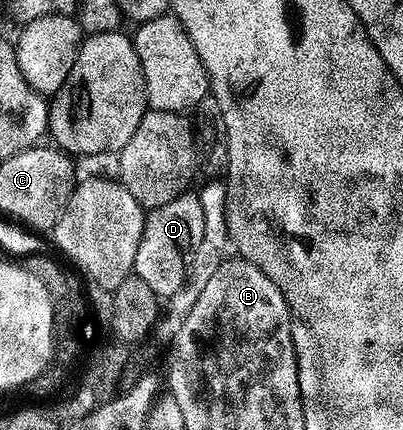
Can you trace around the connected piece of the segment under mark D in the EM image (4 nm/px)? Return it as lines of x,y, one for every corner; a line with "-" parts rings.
189,190
174,198
174,202
166,202
166,206
153,208
145,215
135,275
149,283
156,296
173,296
188,279
190,257
196,253
198,242
202,242
202,202
195,191

